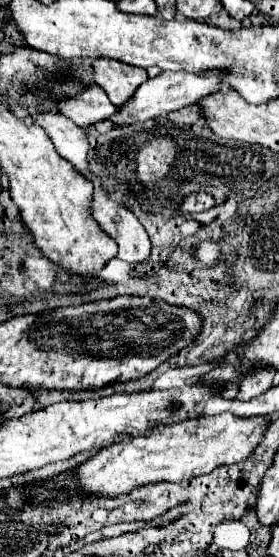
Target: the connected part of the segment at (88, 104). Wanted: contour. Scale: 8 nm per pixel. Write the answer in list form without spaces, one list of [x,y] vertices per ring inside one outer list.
[[[88,84],[80,94],[66,96],[64,100],[58,100],[58,112],[68,116],[76,126],[88,128],[100,120],[110,118],[118,112],[118,106],[114,106],[104,90],[96,84]]]

